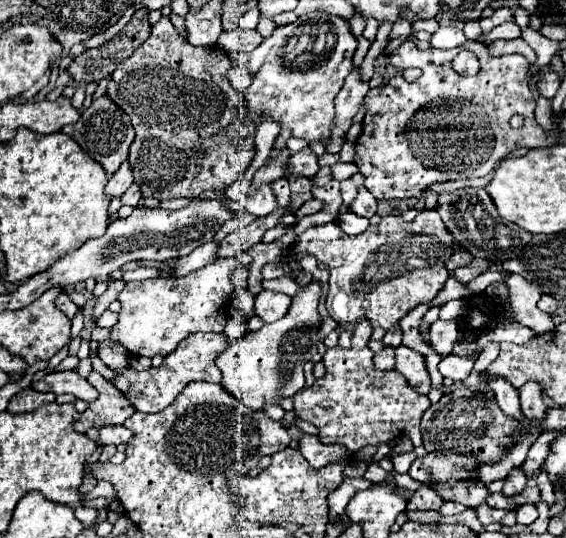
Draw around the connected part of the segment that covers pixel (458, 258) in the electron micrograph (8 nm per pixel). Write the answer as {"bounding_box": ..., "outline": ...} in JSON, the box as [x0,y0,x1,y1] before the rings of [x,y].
{"bounding_box":[445,251,471,273],"outline":[[[461,251],[461,253],[453,253],[453,255],[449,257],[449,261],[445,261],[445,269],[447,269],[449,273],[453,273],[457,267],[467,265],[469,261],[471,261],[471,253],[465,253],[465,251]]]}

